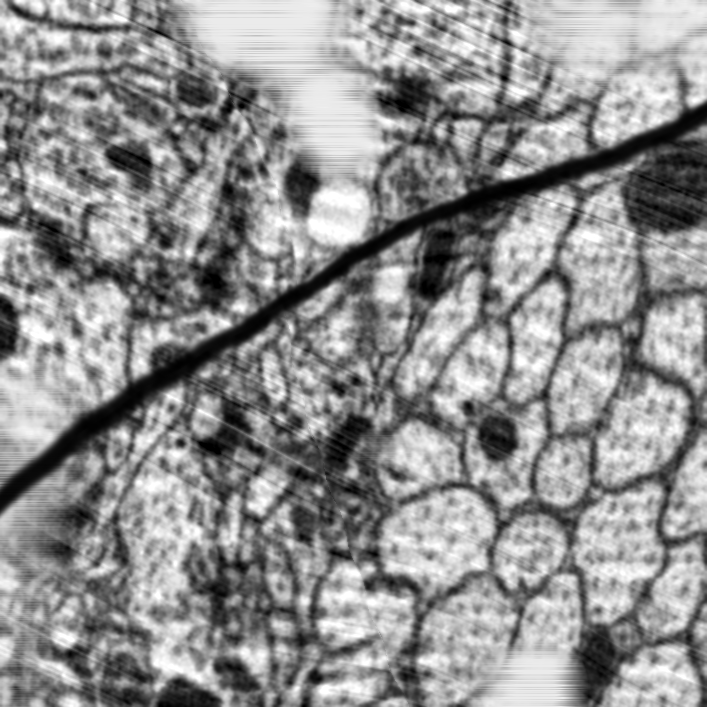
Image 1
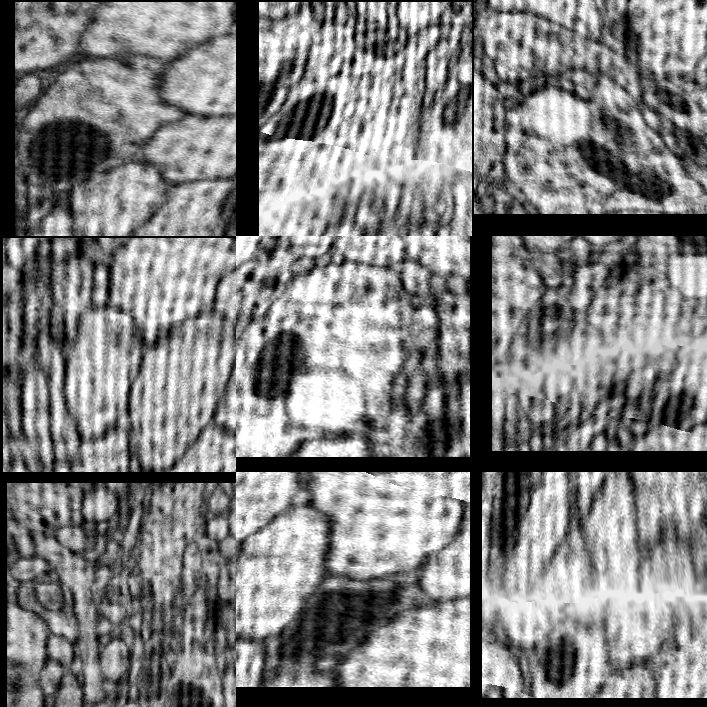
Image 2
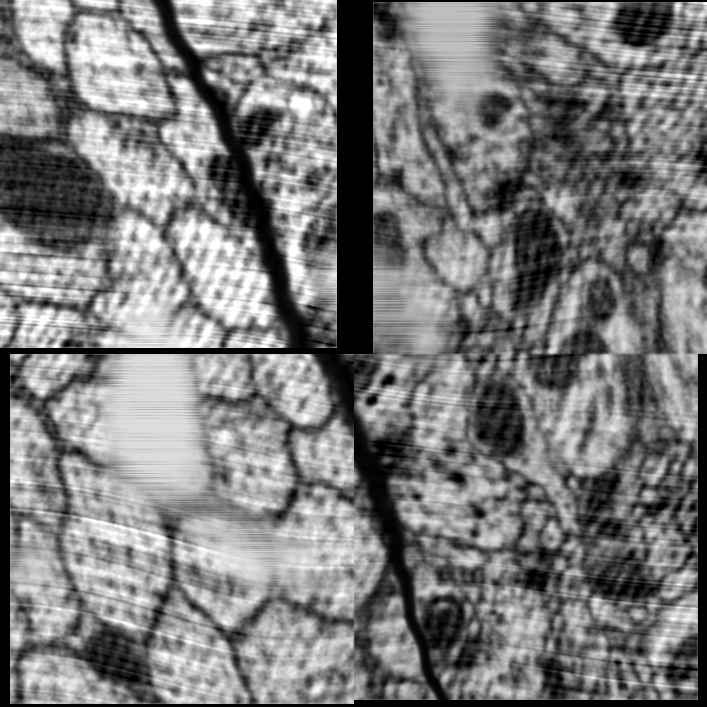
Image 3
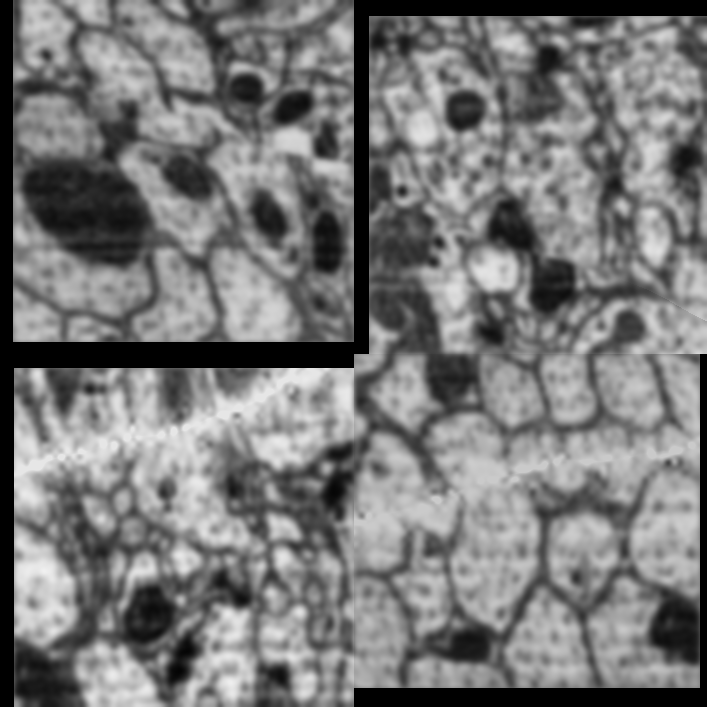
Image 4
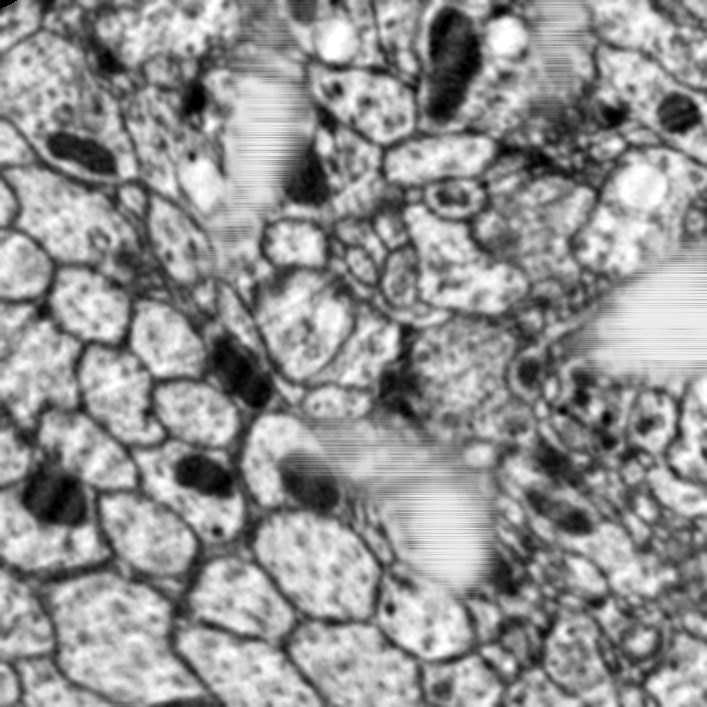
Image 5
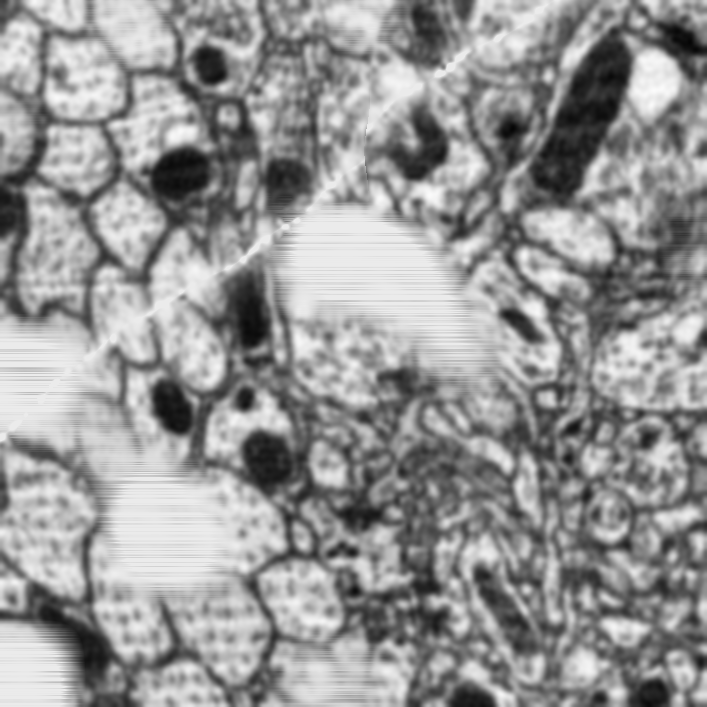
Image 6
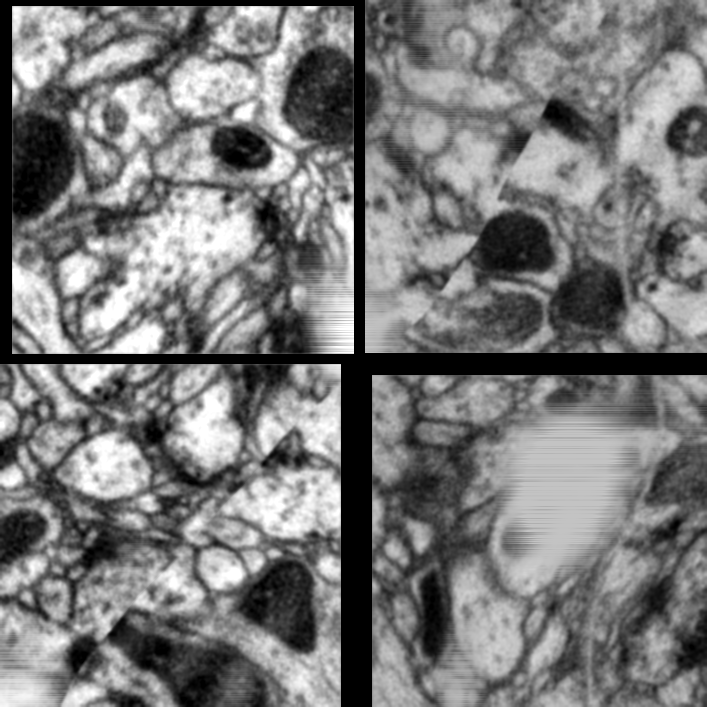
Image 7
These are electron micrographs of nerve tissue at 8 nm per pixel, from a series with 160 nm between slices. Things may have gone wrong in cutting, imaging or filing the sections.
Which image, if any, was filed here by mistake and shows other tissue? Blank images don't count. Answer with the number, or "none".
7

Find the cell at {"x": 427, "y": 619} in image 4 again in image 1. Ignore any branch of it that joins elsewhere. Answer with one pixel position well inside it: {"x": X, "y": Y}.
{"x": 667, "y": 607}

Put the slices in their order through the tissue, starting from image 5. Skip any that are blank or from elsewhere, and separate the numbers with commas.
5, 6, 2, 1, 3, 4

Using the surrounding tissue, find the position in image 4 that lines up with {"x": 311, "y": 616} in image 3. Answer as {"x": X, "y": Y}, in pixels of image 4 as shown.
{"x": 640, "y": 581}

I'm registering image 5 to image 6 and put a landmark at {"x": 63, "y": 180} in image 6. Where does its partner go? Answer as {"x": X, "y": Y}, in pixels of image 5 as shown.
{"x": 27, "y": 294}

